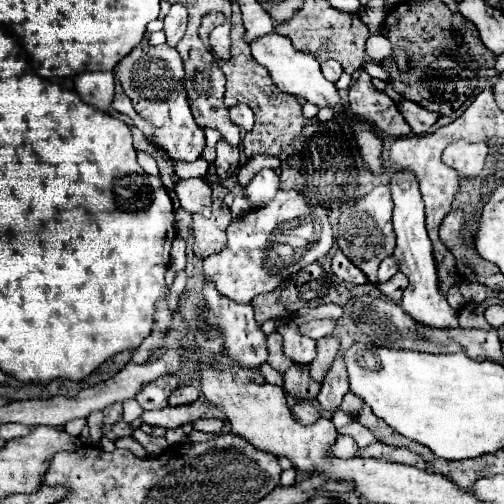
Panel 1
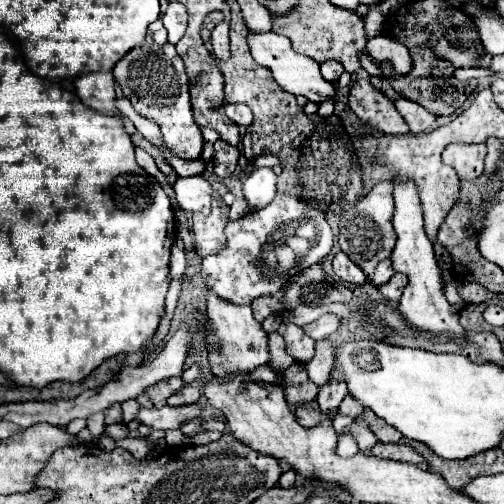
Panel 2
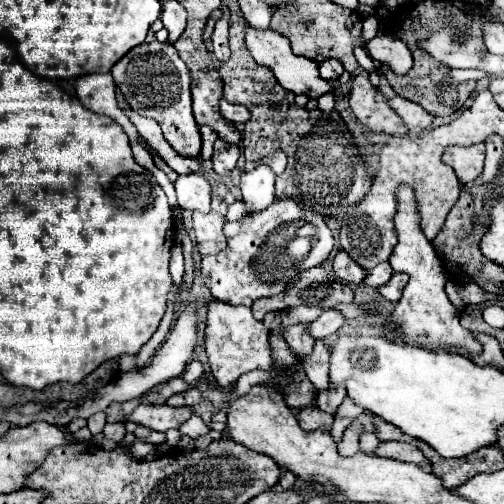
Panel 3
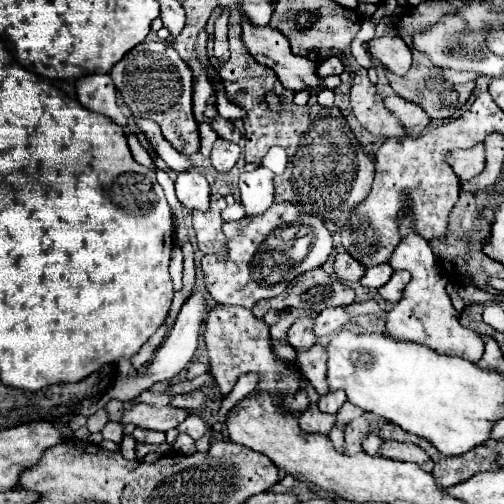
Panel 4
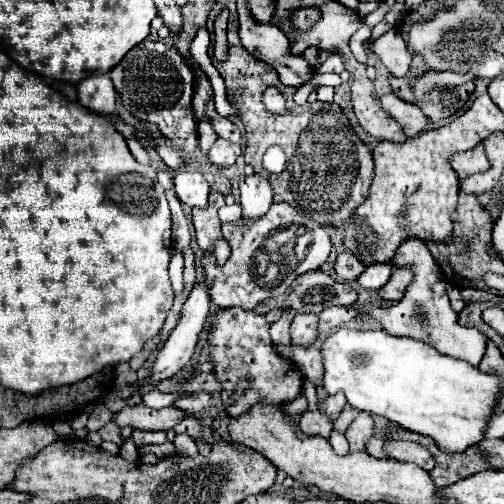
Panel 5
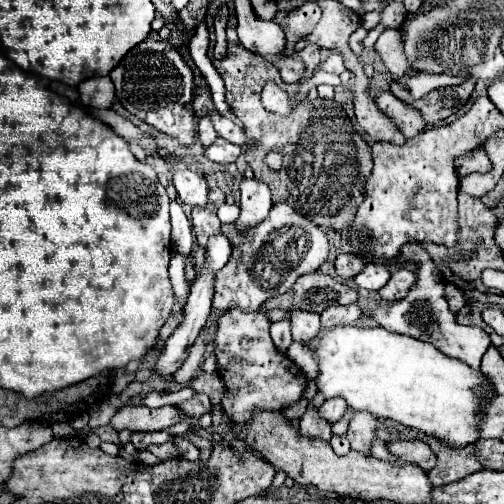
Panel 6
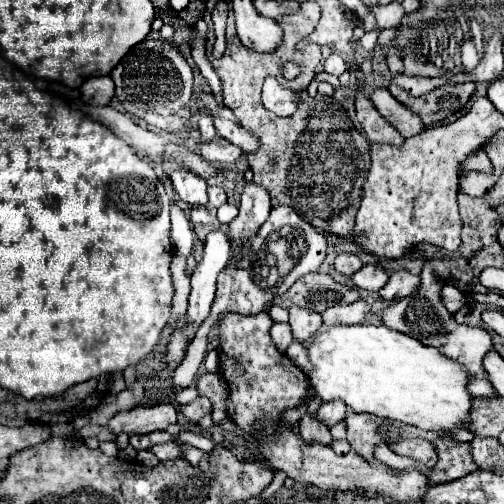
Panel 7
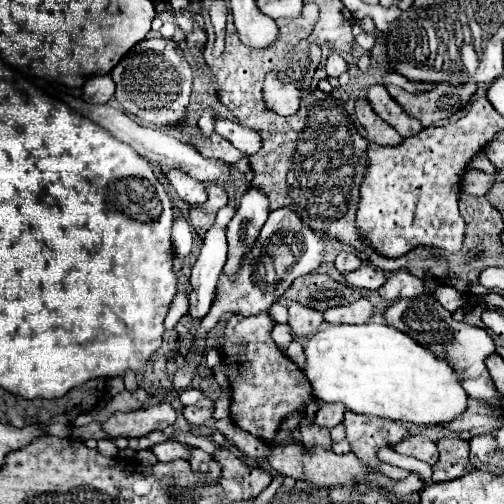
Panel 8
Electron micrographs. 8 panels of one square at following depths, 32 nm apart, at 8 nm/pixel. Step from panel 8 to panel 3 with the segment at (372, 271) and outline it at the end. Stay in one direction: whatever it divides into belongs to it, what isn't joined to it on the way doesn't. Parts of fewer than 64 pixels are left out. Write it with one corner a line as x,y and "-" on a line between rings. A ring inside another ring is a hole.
382,262
382,264
374,266
372,270
368,270
368,276
364,278
362,284
364,286
372,286
372,288
380,288
380,286
384,286
392,278
392,274
394,274
392,266
388,262

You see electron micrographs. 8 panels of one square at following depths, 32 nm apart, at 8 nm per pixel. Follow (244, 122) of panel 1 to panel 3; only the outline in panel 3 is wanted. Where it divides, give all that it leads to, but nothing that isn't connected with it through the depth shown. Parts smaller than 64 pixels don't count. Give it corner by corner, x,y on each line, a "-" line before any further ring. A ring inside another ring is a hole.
224,96
220,98
220,114
226,118
226,120
232,120
232,122
246,122
250,118
248,110
240,104
230,104

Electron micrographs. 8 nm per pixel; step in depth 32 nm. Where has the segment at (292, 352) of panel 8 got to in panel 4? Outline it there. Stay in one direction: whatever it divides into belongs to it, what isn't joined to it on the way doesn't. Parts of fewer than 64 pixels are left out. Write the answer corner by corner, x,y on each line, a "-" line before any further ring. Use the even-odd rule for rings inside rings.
314,344
310,350
296,350
296,364
300,372
312,382
318,396
328,394
328,384
324,384
324,346

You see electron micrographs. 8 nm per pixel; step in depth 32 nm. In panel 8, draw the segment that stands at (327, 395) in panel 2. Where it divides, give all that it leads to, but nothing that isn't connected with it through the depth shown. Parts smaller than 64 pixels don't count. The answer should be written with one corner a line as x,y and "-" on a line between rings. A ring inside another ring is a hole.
324,404
318,412
316,412
316,426
322,426
322,428
328,428
332,430
334,426
338,426
344,418
344,406
342,404

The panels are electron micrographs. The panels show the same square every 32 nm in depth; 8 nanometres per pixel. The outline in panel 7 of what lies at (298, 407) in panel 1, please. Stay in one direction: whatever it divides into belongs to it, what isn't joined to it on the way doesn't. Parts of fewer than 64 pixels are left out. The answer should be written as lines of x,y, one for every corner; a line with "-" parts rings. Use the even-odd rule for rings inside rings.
306,414
306,416
300,420
298,428
300,428
300,436
302,436
304,442
308,442
308,444
320,442
320,444
330,446
330,442
332,442
330,428
324,426
324,424
320,424
314,416
308,416
308,414

